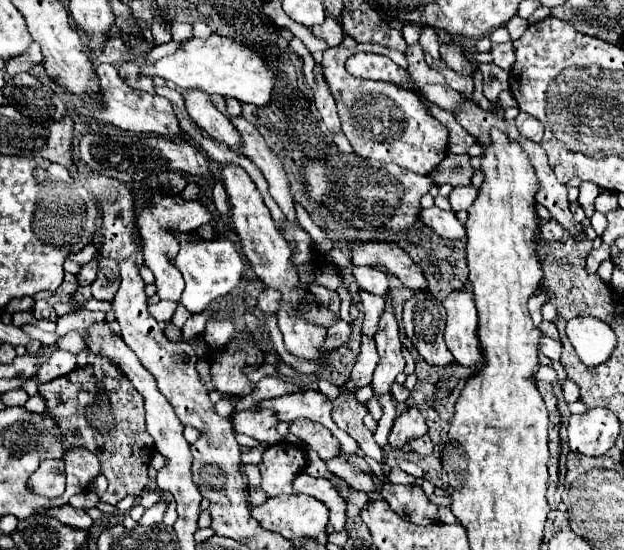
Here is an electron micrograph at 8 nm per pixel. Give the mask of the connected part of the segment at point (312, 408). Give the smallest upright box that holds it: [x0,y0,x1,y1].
[259,390,359,456]

